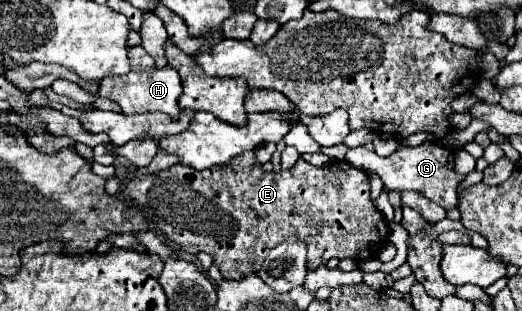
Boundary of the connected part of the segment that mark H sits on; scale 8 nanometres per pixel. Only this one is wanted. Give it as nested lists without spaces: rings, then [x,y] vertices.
[[[141,45],[129,47],[129,61],[131,61],[131,71],[127,75],[119,75],[119,77],[113,77],[113,79],[103,79],[101,85],[99,85],[99,95],[119,103],[123,115],[165,113],[171,119],[177,119],[181,115],[179,97],[183,93],[179,73],[171,67],[157,69],[155,61],[145,53],[145,49]]]

